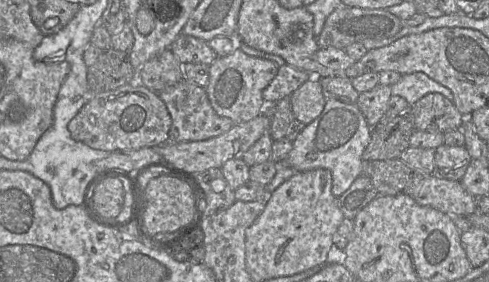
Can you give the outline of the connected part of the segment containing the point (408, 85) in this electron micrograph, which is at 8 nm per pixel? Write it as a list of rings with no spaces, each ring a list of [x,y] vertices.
[[[422,72],[401,75],[400,80],[391,86],[391,93],[405,99],[410,109],[418,100],[430,93],[441,94],[454,104],[451,91]]]

